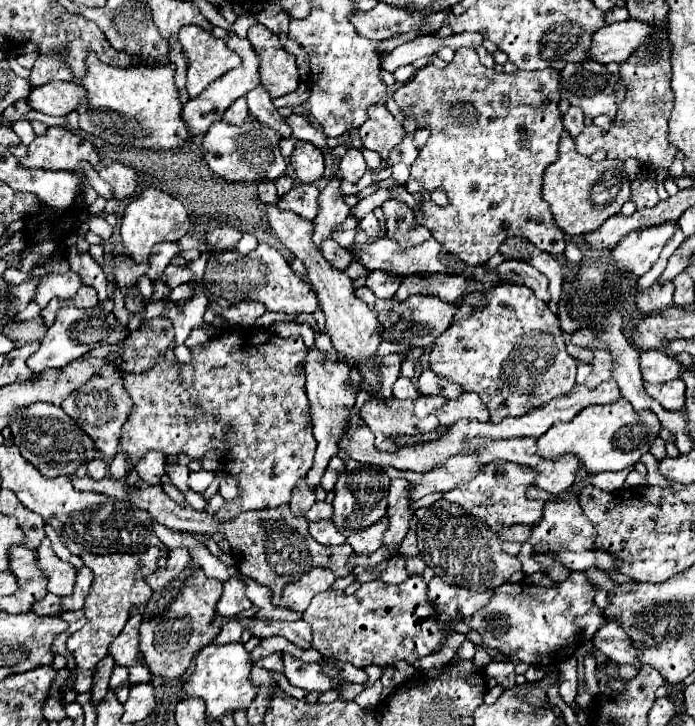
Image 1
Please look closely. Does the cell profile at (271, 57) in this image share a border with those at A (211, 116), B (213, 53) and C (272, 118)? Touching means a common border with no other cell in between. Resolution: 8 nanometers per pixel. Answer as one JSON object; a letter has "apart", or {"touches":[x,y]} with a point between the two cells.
{"A":{"touches":[259,58]},"B":"apart","C":{"touches":[267,92]}}

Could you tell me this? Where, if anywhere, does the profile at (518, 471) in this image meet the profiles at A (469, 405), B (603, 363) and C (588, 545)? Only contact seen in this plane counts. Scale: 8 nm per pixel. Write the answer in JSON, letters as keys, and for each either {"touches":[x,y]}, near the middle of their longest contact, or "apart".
{"A":"apart","B":"apart","C":{"touches":[541,516]}}

